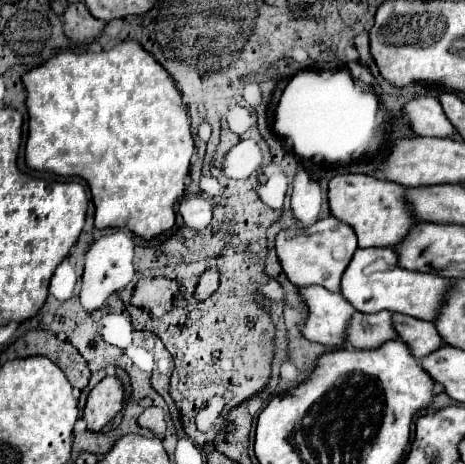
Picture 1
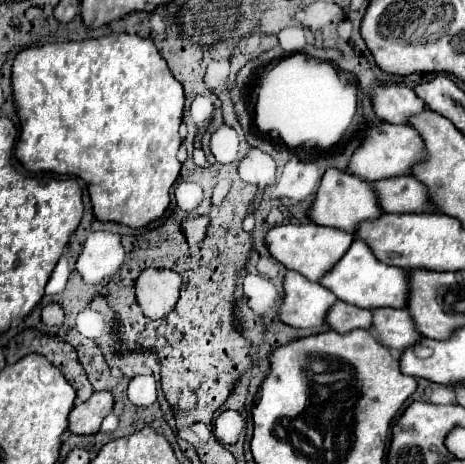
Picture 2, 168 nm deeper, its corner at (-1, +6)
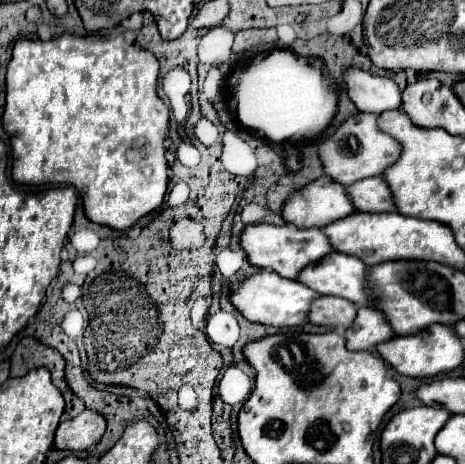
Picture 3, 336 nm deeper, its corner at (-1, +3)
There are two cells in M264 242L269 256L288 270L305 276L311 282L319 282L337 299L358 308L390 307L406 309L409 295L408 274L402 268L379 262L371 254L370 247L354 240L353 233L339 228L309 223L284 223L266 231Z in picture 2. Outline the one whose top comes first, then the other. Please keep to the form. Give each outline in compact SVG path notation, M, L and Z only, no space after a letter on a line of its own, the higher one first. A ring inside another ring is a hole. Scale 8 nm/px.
M284 223L273 226L266 231L264 242L268 248L269 256L288 270L293 270L305 276L311 282L321 281L322 276L345 256L346 251L354 242L353 233L344 232L339 228L320 226L309 223Z
M354 240L345 256L322 276L319 283L330 290L337 299L358 308L371 311L382 307L406 309L409 295L408 274L402 268L379 262L374 254L371 254L370 247L360 240Z

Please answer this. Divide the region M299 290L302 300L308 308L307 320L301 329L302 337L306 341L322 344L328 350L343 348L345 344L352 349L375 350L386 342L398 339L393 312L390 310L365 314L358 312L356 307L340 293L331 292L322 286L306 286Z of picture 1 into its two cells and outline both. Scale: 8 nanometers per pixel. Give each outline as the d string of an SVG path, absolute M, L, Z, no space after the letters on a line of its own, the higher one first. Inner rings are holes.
M319 285L299 289L308 308L307 320L302 326L306 341L319 343L328 350L343 348L348 338L348 327L356 307L343 295L326 290Z
M385 310L374 314L358 312L348 327L347 346L352 349L375 350L386 342L398 339L393 312Z

